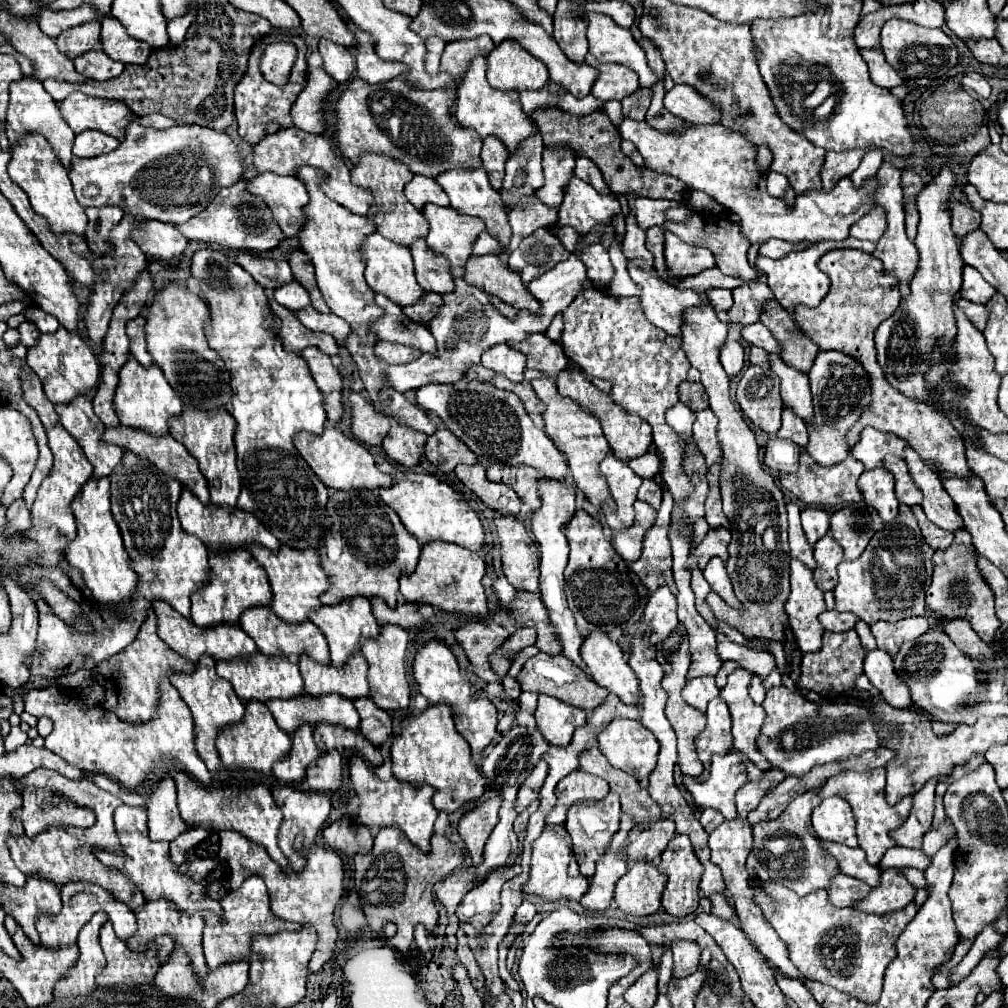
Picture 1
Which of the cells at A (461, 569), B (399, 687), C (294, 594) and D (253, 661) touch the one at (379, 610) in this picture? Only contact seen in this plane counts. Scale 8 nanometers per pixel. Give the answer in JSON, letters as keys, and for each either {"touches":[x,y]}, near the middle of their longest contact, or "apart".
{"A":{"touches":[417,602]},"B":{"touches":[393,623]},"C":"apart","D":"apart"}

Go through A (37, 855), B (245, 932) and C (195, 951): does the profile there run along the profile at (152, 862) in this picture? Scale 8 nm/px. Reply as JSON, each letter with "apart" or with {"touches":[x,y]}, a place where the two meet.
{"A":{"touches":[116,852]},"B":{"touches":[220,912]},"C":{"touches":[175,906]}}

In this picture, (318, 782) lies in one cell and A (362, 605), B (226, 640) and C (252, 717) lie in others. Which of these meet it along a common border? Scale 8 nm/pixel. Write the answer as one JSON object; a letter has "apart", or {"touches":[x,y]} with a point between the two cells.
{"A":"apart","B":"apart","C":"apart"}

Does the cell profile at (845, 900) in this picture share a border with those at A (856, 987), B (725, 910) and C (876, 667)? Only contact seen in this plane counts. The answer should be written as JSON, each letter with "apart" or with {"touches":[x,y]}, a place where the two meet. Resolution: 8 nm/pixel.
{"A":{"touches":[831,901]},"B":"apart","C":"apart"}

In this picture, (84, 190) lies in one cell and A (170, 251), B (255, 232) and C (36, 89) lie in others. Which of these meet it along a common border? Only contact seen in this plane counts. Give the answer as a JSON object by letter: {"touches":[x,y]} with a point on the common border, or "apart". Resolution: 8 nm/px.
{"A":{"touches":[159,220]},"B":{"touches":[209,203]},"C":{"touches":[70,162]}}

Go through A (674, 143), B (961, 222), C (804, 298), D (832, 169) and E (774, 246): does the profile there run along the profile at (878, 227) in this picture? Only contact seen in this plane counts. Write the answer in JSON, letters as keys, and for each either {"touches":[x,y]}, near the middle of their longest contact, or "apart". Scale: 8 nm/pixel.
{"A":{"touches":[859,219]},"B":"apart","C":{"touches":[862,239]},"D":"apart","E":"apart"}

